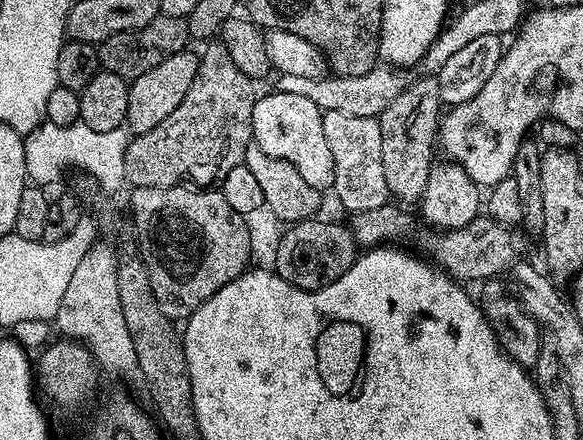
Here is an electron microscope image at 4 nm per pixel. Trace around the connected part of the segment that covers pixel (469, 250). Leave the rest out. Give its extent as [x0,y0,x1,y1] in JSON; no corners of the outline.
[431,215,529,283]

